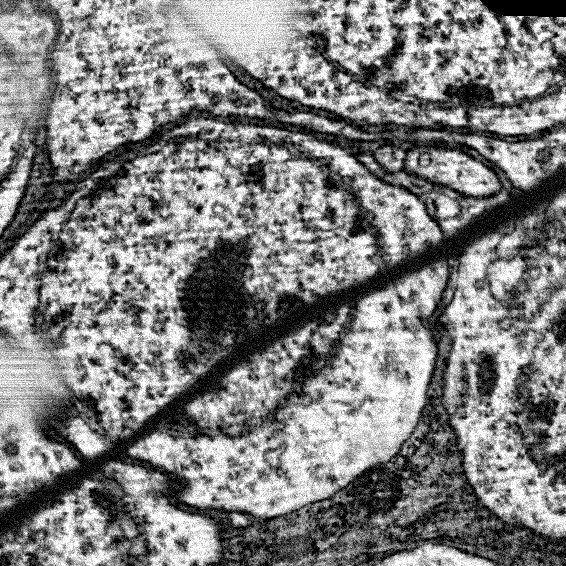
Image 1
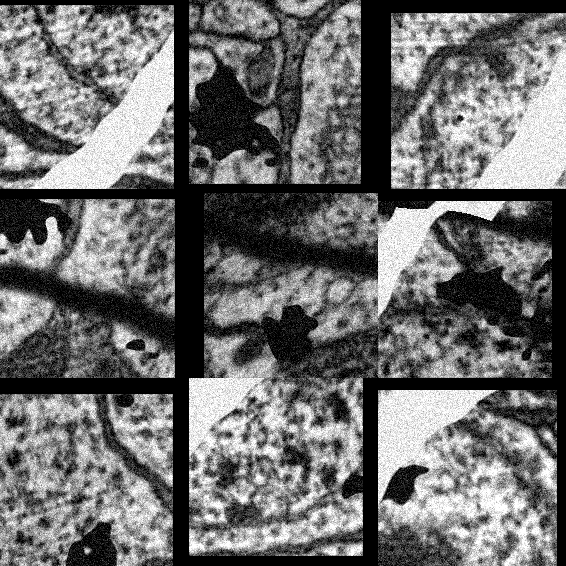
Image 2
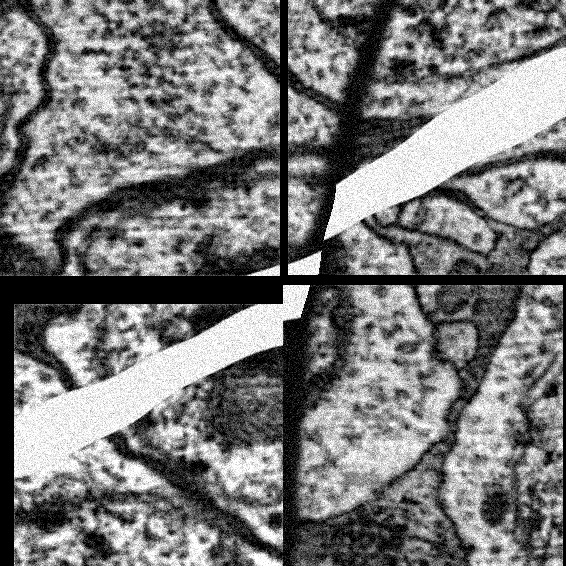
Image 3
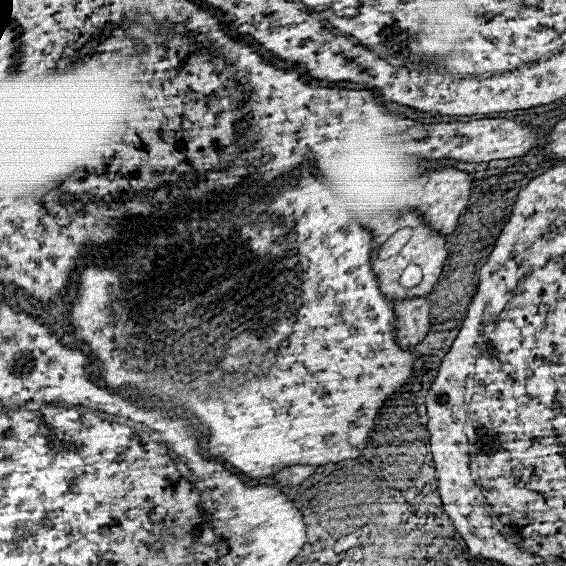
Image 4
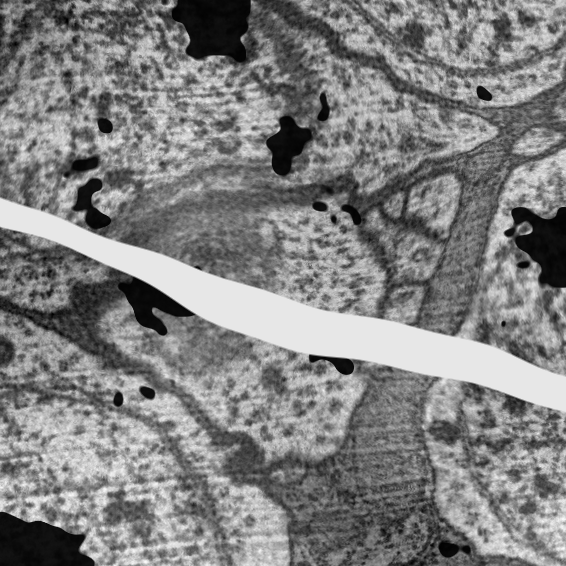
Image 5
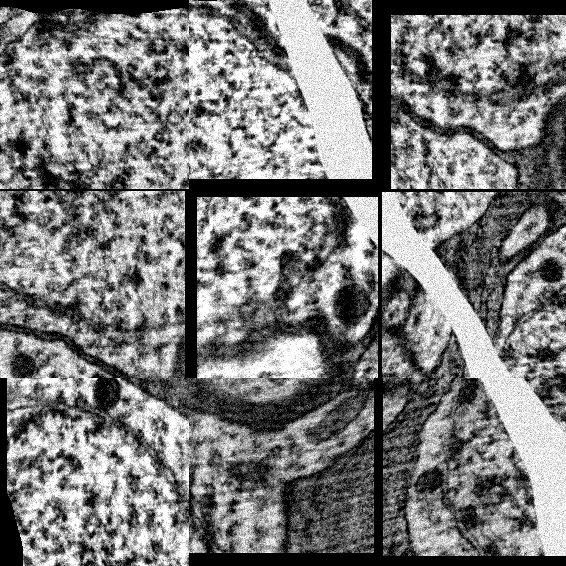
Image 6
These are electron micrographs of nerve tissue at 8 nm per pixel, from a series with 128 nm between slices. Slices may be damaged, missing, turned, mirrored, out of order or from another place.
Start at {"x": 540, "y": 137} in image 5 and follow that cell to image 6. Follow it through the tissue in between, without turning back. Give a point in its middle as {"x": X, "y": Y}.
{"x": 533, "y": 225}

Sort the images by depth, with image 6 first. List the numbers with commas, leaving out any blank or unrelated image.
6, 5, 4, 3, 2, 1

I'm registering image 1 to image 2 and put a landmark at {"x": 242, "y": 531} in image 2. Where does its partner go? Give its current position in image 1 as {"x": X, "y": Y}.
{"x": 460, "y": 110}

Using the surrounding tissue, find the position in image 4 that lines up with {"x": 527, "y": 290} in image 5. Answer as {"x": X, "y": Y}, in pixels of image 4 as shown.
{"x": 519, "y": 325}

